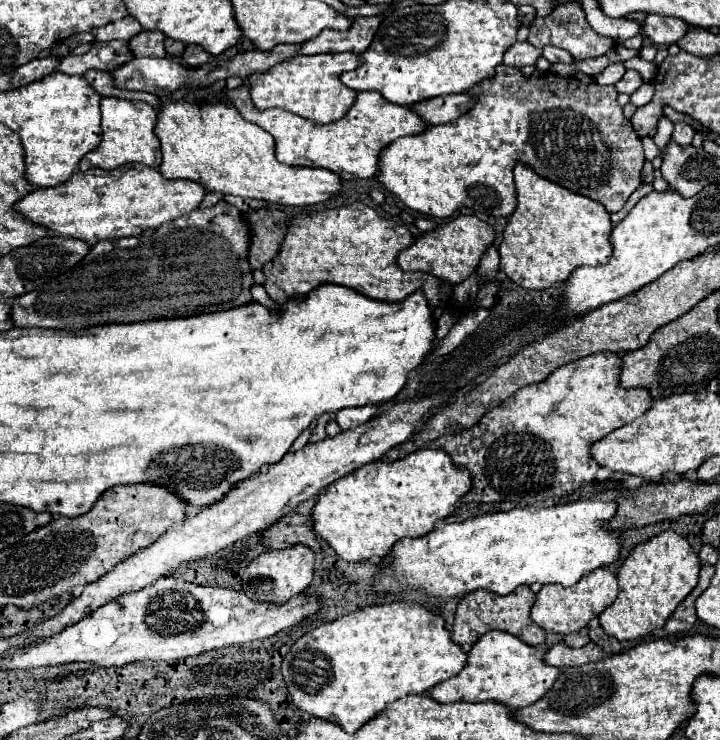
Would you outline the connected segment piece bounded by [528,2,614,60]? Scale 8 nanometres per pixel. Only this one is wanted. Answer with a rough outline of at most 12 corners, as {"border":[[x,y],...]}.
{"border":[[578,2],[536,16],[528,42],[598,58],[614,40],[596,34]]}

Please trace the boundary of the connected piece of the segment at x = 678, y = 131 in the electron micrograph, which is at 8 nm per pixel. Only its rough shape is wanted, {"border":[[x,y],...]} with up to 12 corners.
{"border":[[674,124],[672,140],[680,146],[692,144],[694,132],[688,124]]}

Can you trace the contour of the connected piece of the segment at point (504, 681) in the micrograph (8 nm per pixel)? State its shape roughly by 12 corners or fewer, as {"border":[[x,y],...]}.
{"border":[[490,630],[436,702],[530,706],[558,668],[508,632]]}

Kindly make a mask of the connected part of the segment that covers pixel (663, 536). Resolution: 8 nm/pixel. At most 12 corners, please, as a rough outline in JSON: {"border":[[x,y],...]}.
{"border":[[674,530],[640,542],[616,570],[620,594],[598,616],[636,640],[662,628],[698,582]]}

